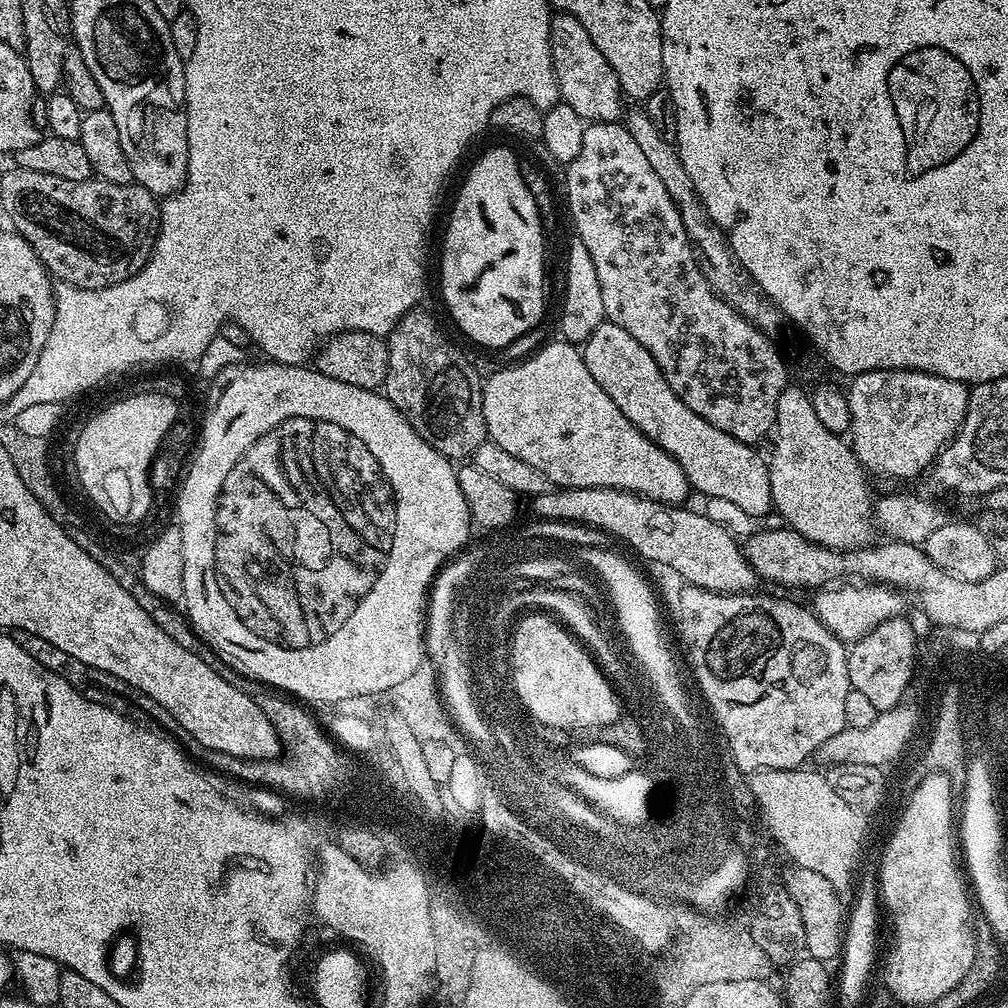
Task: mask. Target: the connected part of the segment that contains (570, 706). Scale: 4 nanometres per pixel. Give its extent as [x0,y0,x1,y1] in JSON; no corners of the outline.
[510,614,618,729]

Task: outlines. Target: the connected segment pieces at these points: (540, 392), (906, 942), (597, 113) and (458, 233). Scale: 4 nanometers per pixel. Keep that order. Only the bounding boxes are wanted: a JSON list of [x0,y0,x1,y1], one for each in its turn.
[[482,338,690,506],[878,775,976,1002],[550,11,626,124],[440,148,544,348]]

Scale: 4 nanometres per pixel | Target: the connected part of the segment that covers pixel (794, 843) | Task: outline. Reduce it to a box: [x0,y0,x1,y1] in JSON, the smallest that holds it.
[746,770,864,902]

